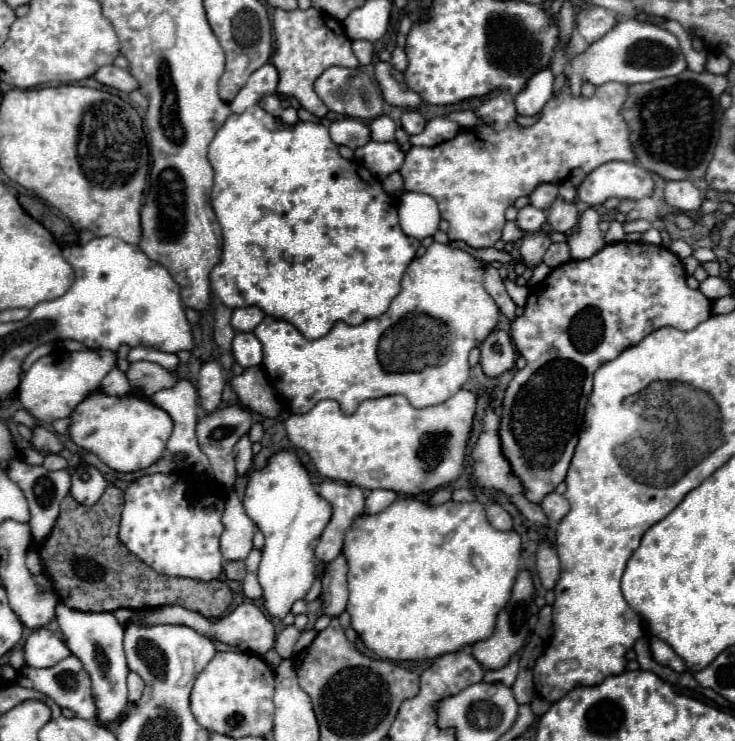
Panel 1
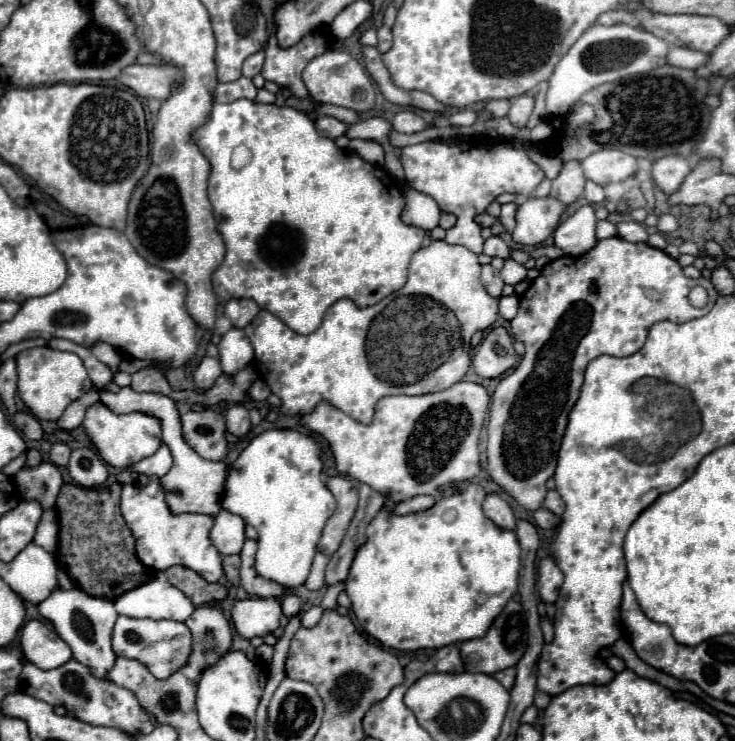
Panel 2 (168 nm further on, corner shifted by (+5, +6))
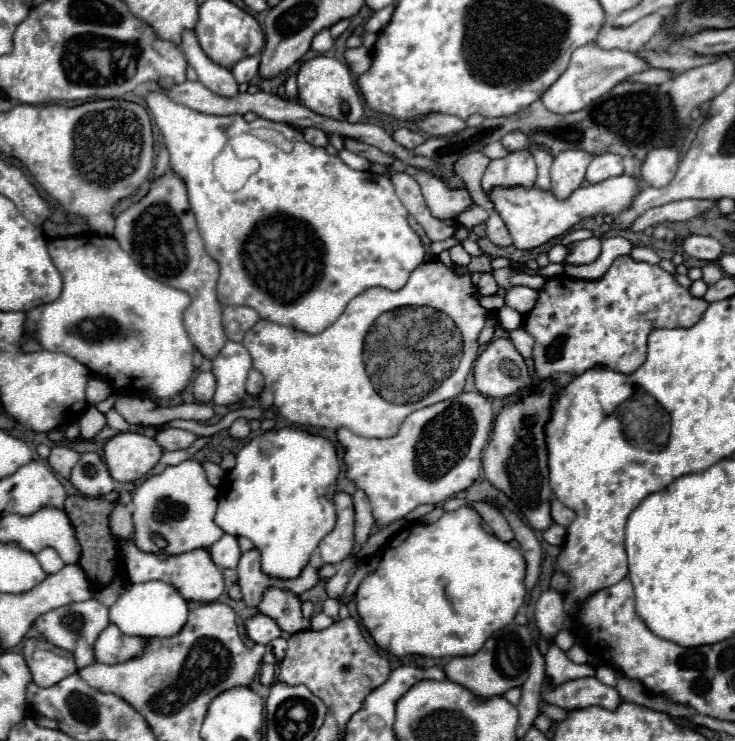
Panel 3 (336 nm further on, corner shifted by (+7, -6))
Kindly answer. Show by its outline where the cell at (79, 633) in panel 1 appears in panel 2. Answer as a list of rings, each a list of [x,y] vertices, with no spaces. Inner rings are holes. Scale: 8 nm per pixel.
[[[79,588],[55,590],[47,600],[43,600],[43,604],[39,604],[39,614],[55,626],[55,632],[73,650],[75,660],[85,664],[95,678],[107,680],[107,674],[117,660],[117,654],[111,648],[111,634],[119,616],[113,608],[113,602],[87,596],[85,592],[79,592]]]

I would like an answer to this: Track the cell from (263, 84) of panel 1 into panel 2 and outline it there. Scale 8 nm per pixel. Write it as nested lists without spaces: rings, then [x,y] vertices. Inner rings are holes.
[[[257,52],[253,56],[249,56],[243,64],[243,76],[245,78],[253,78],[263,70],[263,62],[265,62],[265,52]]]

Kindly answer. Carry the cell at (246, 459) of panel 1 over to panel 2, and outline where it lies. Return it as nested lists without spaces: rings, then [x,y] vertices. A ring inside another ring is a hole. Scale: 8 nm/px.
[[[237,404],[237,406],[231,406],[225,414],[227,418],[227,430],[237,436],[237,438],[243,438],[247,432],[249,432],[249,412],[245,406]]]

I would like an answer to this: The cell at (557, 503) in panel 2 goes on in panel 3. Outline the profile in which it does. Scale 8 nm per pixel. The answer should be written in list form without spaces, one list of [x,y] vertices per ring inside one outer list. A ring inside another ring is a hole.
[[[555,500],[555,502],[551,504],[551,516],[553,516],[553,520],[555,520],[557,524],[561,524],[561,526],[569,526],[569,524],[575,520],[575,512],[573,512],[571,508],[563,506],[559,500]]]

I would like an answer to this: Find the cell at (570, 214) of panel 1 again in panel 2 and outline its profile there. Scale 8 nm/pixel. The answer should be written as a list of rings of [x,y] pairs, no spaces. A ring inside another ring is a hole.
[[[579,162],[563,164],[561,174],[553,180],[551,196],[561,200],[565,206],[571,206],[581,196],[583,186],[585,186],[585,176],[583,176],[581,164]]]

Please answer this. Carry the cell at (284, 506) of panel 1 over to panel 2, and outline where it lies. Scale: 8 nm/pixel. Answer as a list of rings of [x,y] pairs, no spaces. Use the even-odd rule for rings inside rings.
[[[267,430],[251,440],[227,476],[221,506],[255,526],[259,532],[255,570],[285,590],[307,580],[321,530],[335,510],[335,498],[321,480],[319,456],[319,444],[311,436],[297,430]]]

